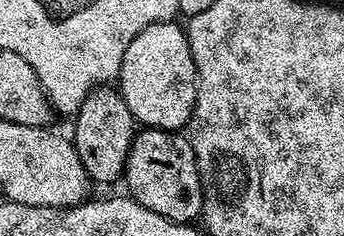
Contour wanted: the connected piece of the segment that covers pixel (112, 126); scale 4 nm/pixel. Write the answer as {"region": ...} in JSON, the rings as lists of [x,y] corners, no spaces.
{"region":[[[111,85],[97,86],[86,96],[82,108],[74,115],[76,131],[70,134],[78,152],[78,160],[82,160],[82,168],[86,168],[89,179],[96,182],[112,182],[124,173],[124,165],[128,153],[138,133],[135,116],[126,108],[126,100],[119,89]]]}

